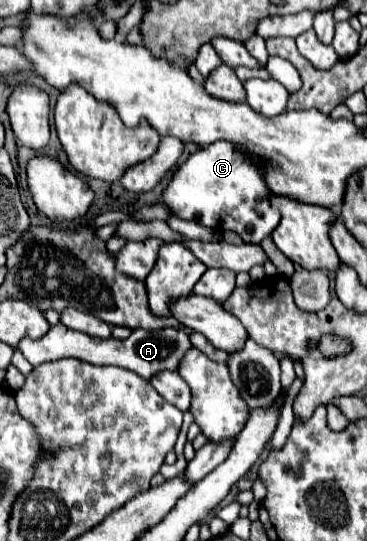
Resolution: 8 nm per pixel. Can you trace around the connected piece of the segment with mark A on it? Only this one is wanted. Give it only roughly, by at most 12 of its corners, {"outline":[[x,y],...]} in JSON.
{"outline":[[51,327],[17,349],[33,365],[75,357],[149,379],[175,371],[191,347],[183,329],[135,329],[97,339]]}

